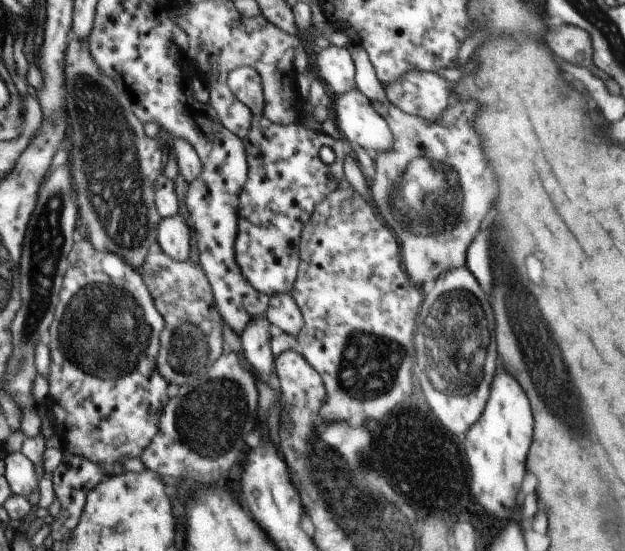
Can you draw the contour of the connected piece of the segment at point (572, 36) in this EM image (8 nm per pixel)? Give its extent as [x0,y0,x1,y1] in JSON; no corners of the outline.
[545,25,591,67]

